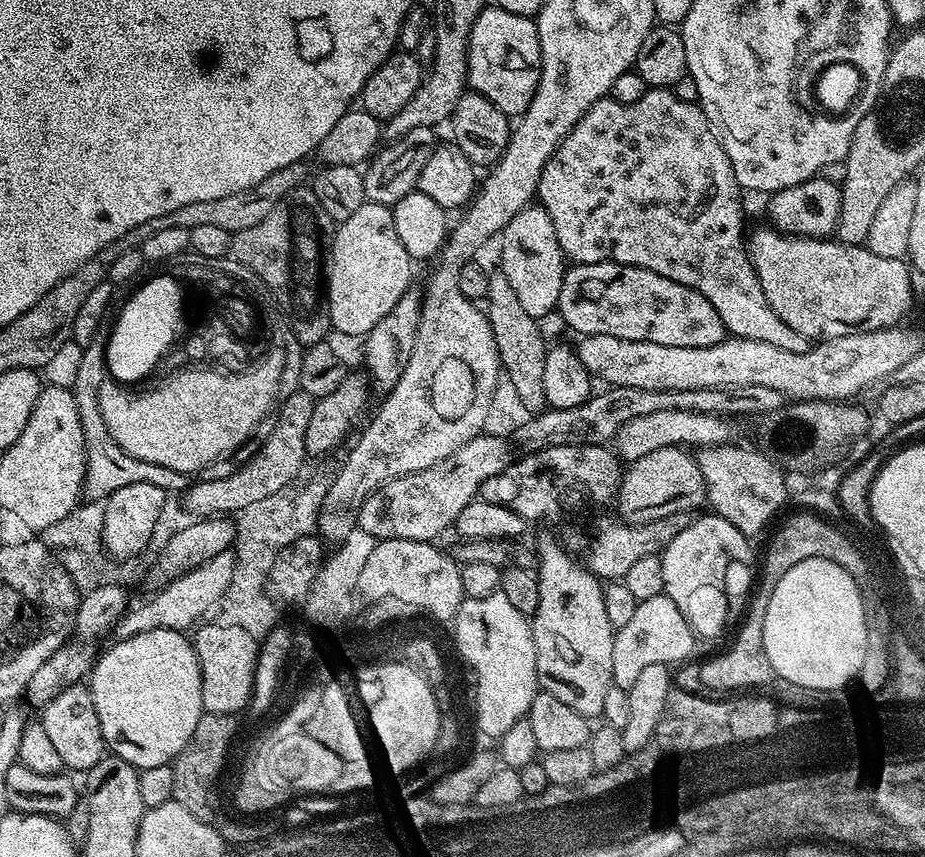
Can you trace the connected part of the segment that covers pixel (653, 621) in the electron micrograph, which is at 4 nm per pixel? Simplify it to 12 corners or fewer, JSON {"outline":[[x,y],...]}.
{"outline":[[661,594],[614,632],[613,685],[675,666],[698,640]]}

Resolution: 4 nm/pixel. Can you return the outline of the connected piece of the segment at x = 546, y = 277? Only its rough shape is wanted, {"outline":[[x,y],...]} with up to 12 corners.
{"outline":[[539,206],[501,230],[499,271],[526,314],[559,305],[566,257]]}

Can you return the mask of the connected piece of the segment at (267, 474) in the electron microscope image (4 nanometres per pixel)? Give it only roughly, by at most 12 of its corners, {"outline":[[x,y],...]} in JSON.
{"outline":[[313,396],[280,400],[237,472],[197,479],[183,506],[228,516],[277,493],[306,461]]}

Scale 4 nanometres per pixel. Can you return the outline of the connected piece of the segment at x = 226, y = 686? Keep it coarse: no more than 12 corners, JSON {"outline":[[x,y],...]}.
{"outline":[[235,622],[194,635],[204,711],[243,713],[257,637]]}

